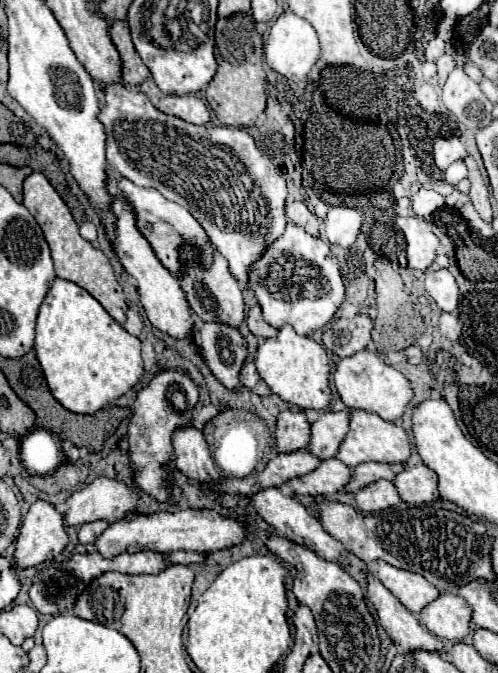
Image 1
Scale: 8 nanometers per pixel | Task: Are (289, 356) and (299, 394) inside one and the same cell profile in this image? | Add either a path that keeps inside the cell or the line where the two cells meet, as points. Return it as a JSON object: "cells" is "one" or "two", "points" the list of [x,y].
{"cells":"one","points":[[289,375]]}

